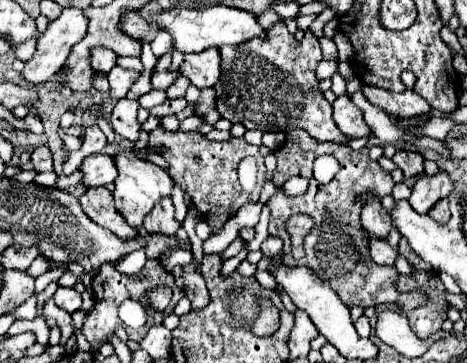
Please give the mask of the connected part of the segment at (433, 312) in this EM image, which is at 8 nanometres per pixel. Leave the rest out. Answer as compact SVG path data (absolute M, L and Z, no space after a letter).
M415 270L411 276L401 274L397 288L423 290L427 296L427 304L423 304L423 308L405 312L413 332L417 332L419 338L427 338L433 332L439 332L441 324L447 320L447 310L449 310L449 304L445 300L447 291L439 276L434 272Z

